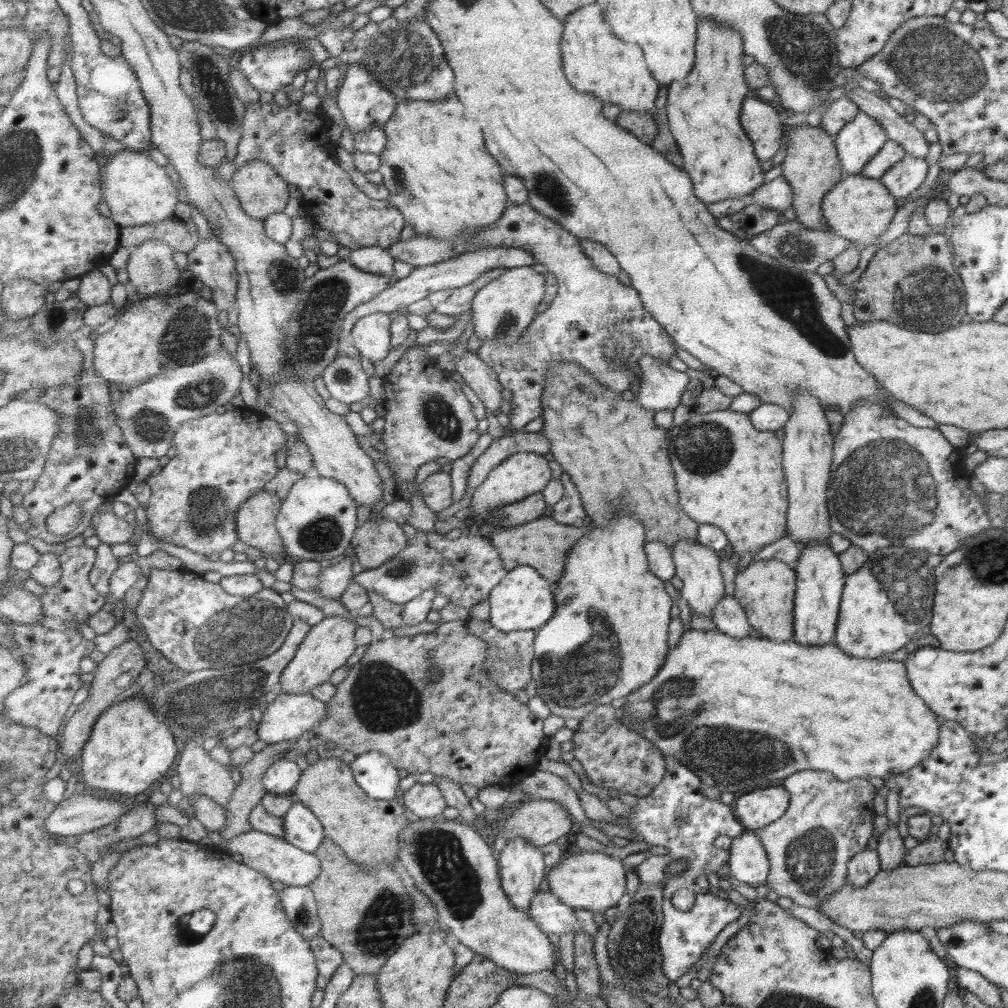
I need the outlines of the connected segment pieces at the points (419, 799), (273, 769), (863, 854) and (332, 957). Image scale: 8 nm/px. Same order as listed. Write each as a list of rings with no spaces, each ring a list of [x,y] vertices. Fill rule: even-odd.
[[[419,781],[404,793],[402,801],[415,818],[442,819],[448,804],[442,790],[435,782],[423,784]]]
[[[280,759],[269,767],[263,782],[267,792],[289,795],[293,792],[302,775],[299,764],[291,759]]]
[[[861,849],[848,858],[846,864],[846,879],[849,886],[863,888],[869,885],[869,880],[880,871],[880,862],[875,850]]]
[[[321,935],[309,941],[311,950],[317,957],[318,988],[324,991],[330,980],[334,978],[338,968],[344,963],[344,956],[338,948],[335,948],[334,945]]]

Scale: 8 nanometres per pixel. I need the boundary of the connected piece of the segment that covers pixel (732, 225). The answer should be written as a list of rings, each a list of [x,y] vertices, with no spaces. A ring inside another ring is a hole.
[[[749,205],[737,212],[716,218],[716,225],[737,238],[749,240],[760,232],[768,231],[777,224],[781,214],[759,205]]]

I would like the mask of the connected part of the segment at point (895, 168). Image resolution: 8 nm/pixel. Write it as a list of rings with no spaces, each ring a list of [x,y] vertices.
[[[906,155],[903,160],[887,168],[878,181],[883,184],[889,195],[897,200],[907,197],[922,184],[927,169],[923,160]]]

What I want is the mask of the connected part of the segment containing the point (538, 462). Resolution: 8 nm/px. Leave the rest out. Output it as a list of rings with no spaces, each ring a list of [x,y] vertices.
[[[516,452],[508,456],[497,468],[494,468],[486,481],[477,488],[469,504],[470,515],[481,518],[488,516],[488,513],[498,508],[507,506],[514,502],[526,499],[528,496],[541,492],[553,479],[549,460],[536,452]]]

